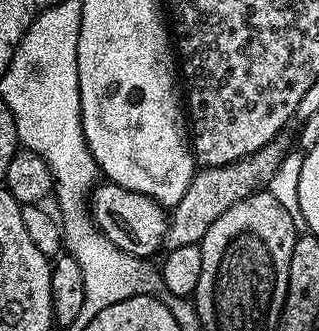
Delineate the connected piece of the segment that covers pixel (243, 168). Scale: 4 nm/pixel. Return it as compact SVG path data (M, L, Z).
M244 157L240 161L235 161L233 165L221 165L216 169L199 168L188 183L184 199L180 199L180 203L173 206L169 214L168 223L174 226L174 233L166 233L165 248L171 250L199 244L208 227L212 227L212 223L216 223L216 219L220 219L220 215L224 215L228 207L259 192L264 185L264 176L259 166L253 162L252 157Z

